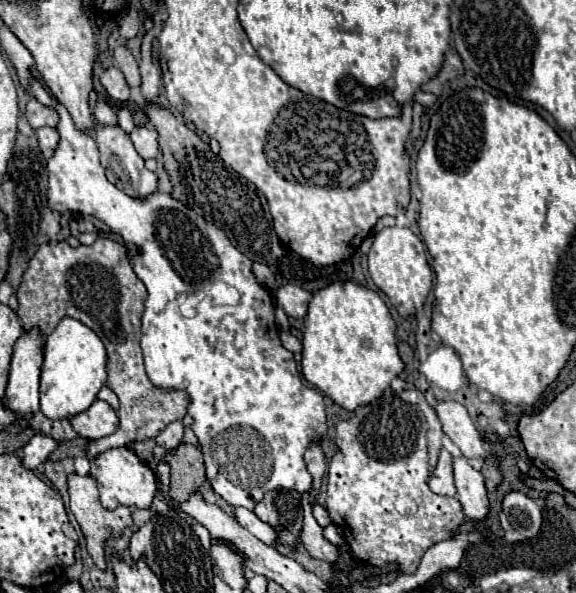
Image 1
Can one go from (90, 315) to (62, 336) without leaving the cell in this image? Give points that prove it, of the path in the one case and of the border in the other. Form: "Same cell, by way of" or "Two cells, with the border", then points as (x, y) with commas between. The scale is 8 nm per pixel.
Two cells, with the border (45, 337), (48, 337), (56, 329), (60, 320), (66, 316), (80, 320), (88, 328), (92, 328), (104, 343), (108, 355), (107, 371)

